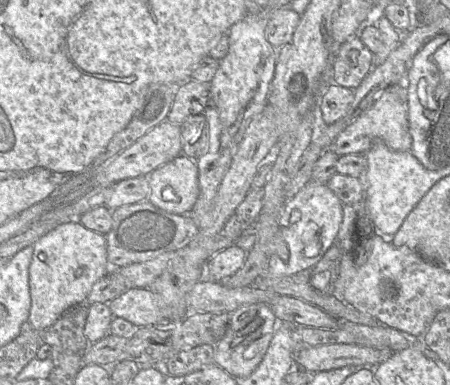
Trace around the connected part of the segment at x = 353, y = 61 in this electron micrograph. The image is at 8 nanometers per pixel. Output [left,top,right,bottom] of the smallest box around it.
[333,35,373,89]

